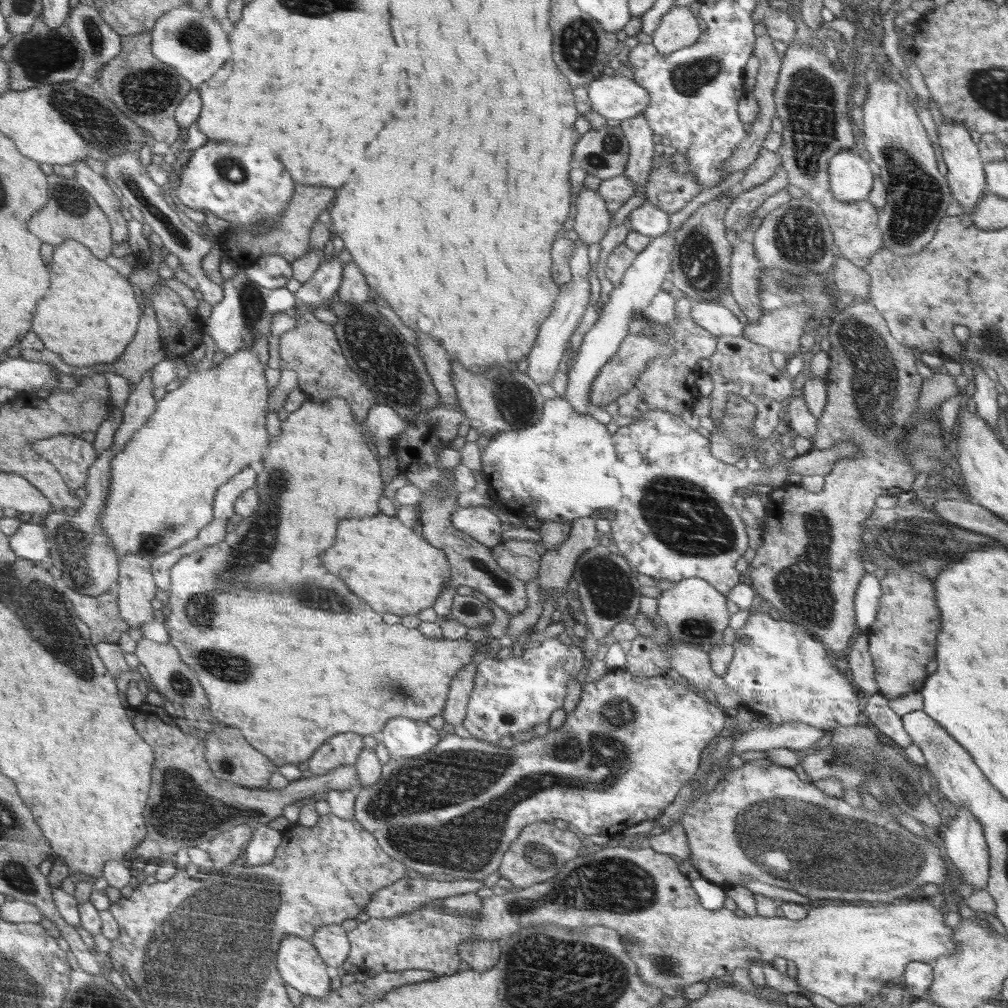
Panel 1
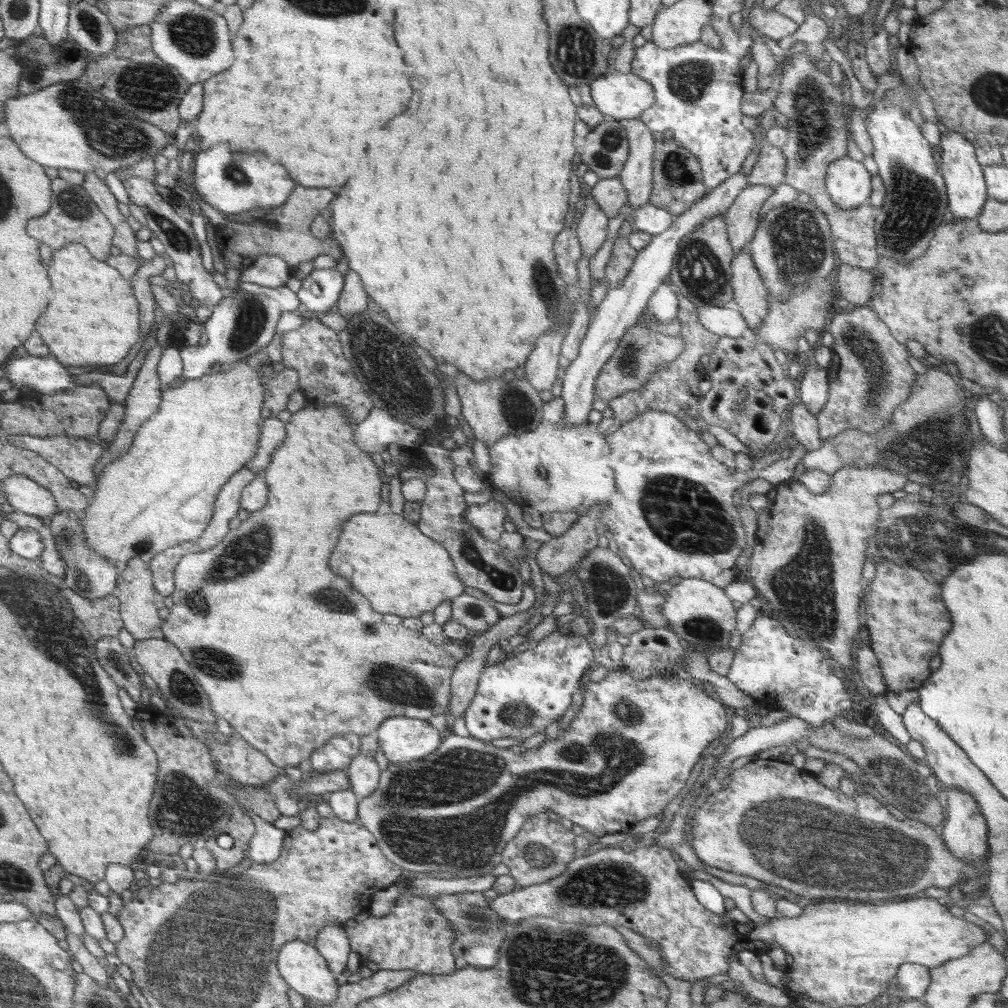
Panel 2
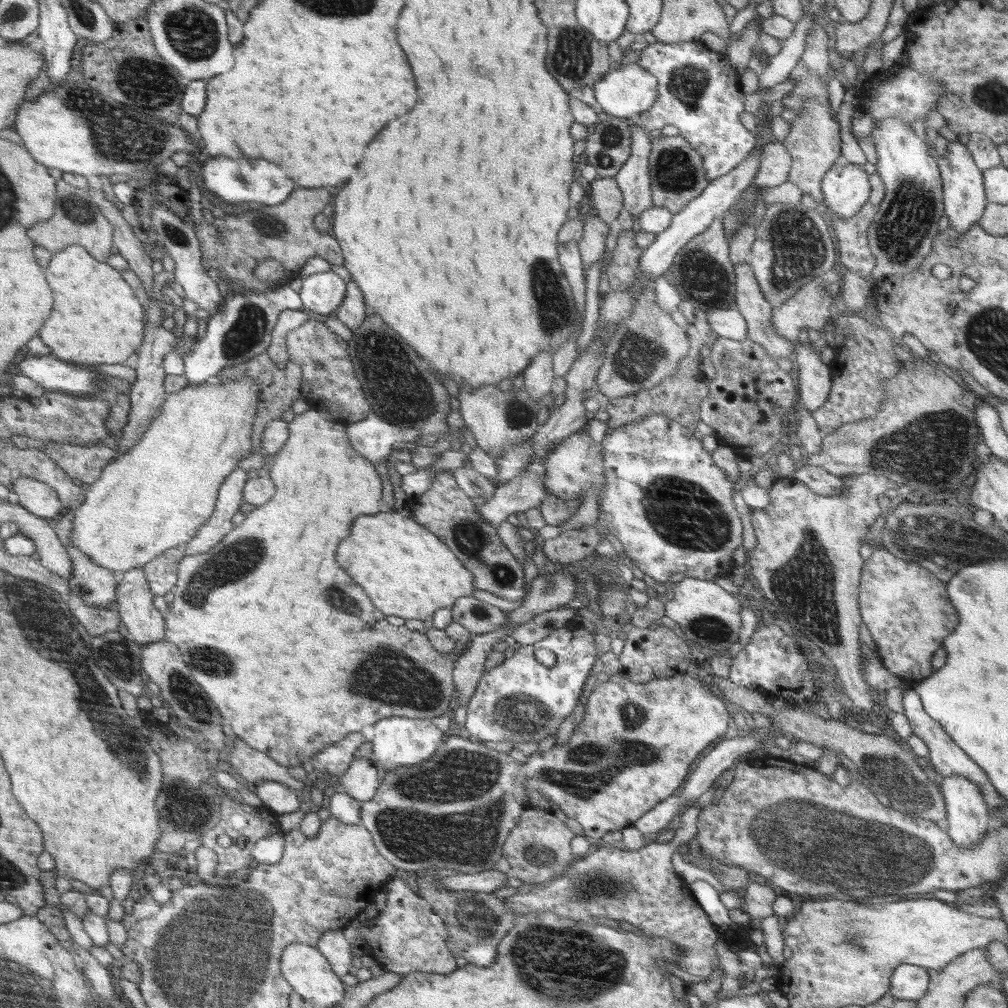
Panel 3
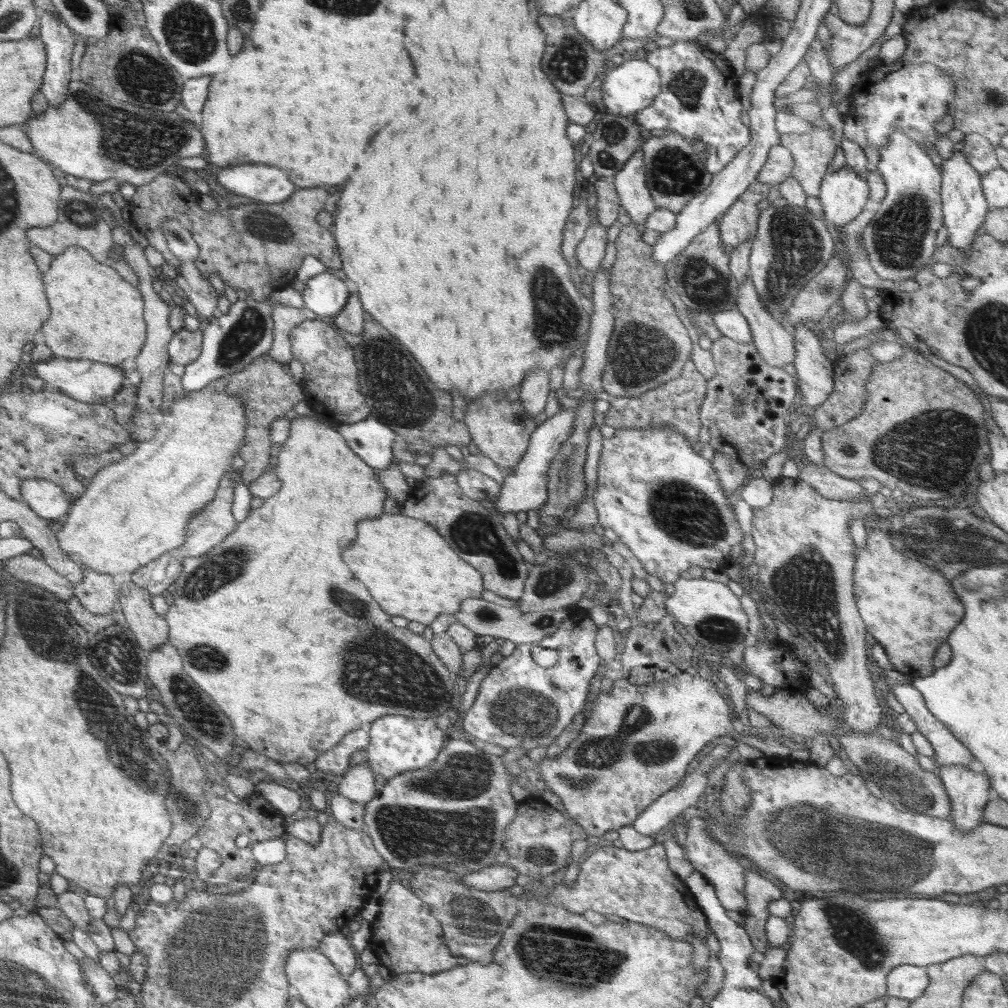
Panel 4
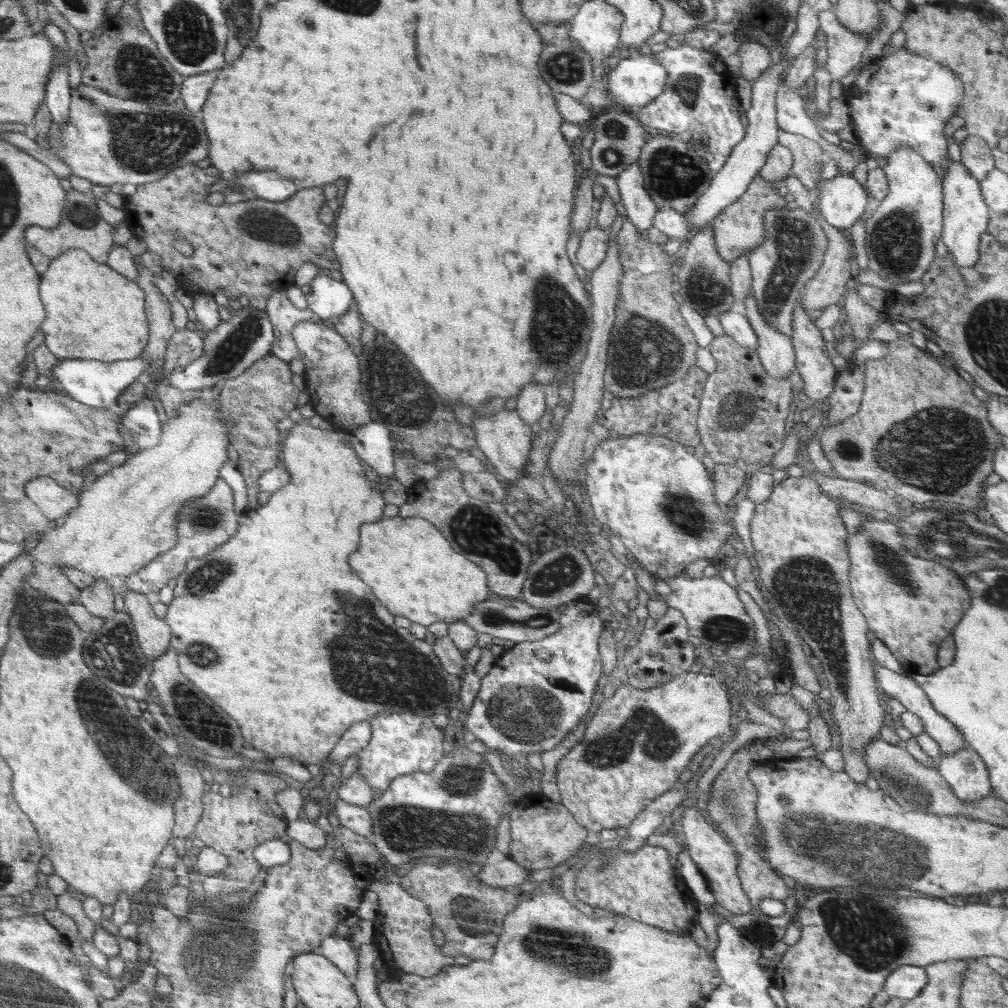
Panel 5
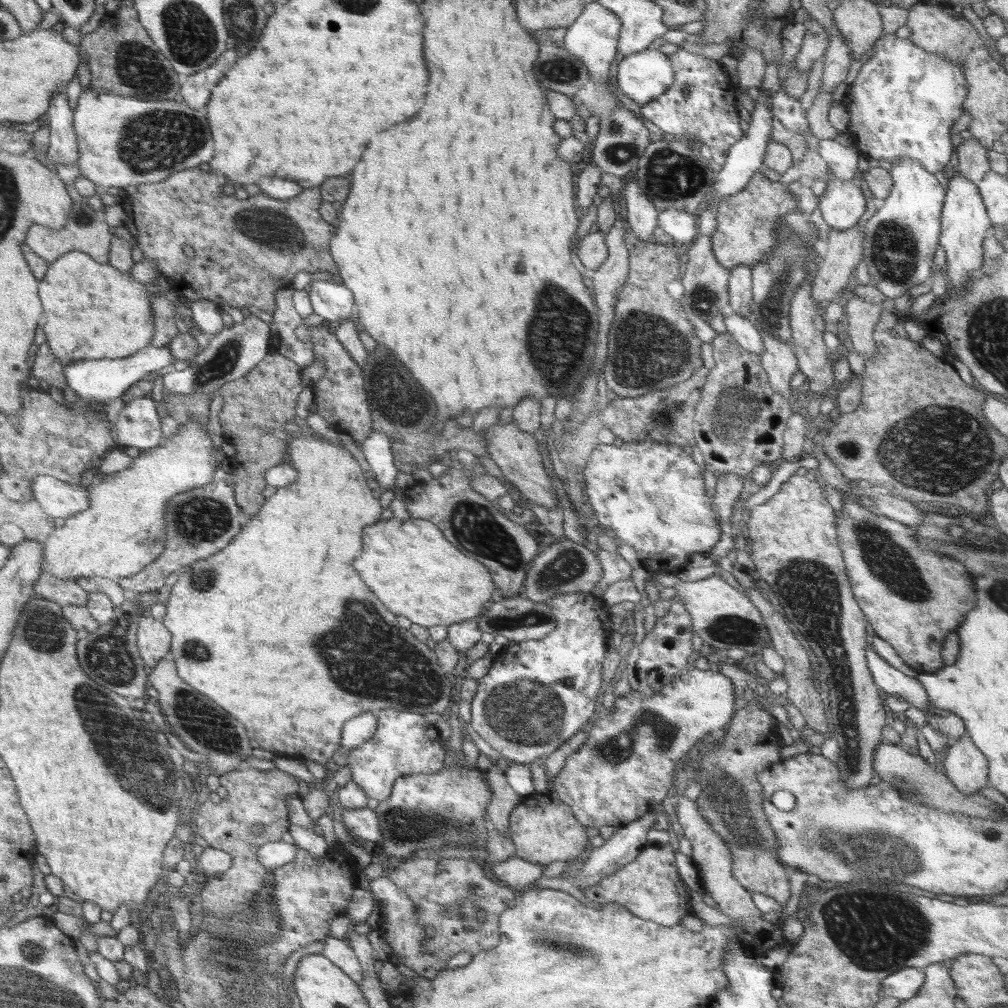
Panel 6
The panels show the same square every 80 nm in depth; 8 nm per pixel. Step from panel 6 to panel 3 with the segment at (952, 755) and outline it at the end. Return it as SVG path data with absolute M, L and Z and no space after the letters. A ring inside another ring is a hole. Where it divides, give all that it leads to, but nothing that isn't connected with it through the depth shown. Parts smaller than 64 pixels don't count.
M956 774L938 781L947 810L944 819L946 832L958 848L974 848L986 836L988 818L990 818L980 789L975 785L975 782Z

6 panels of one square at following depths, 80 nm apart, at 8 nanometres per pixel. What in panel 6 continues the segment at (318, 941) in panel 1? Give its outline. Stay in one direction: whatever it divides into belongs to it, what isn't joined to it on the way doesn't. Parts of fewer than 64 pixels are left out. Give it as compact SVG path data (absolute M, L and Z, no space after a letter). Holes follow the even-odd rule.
M328 937L320 953L329 958L330 962L337 963L357 983L364 981L364 969L360 960L353 947L343 939Z

